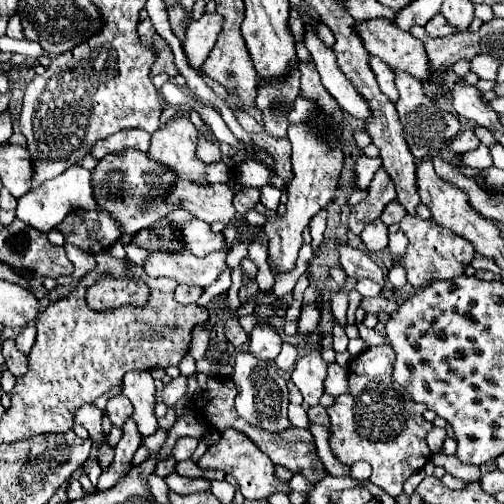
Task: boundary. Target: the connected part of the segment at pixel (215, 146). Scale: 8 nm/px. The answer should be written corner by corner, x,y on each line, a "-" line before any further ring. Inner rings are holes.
199,137
199,159
203,159
205,163
217,163
221,161
221,151
219,151
219,143
211,143
203,137

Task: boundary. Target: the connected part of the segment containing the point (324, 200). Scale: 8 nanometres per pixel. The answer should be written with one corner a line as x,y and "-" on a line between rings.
313,61
299,63
299,71
301,71
301,95
317,105
317,117
307,123
289,125
289,141
293,147
291,161
293,161
295,177
287,187
287,195
289,195
287,213
283,217
279,217
277,213
267,211
267,208
261,203
255,207
259,213
265,213
269,219
269,223
263,227
263,231
269,237
269,261
275,267
275,273
285,273
285,271
295,269
297,253
303,245
301,233
309,225
311,217
317,215
321,209
325,209
327,203
335,197
335,191
339,185
333,175
339,175
343,169
341,145
333,145
333,143
339,143
339,135
341,135
339,125
343,119
343,109
329,95
329,91
321,85
321,79
319,79
319,73
313,65

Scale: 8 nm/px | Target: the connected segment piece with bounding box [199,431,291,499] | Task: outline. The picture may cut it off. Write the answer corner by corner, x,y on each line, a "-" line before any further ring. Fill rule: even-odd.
223,431
219,443
211,445
207,453
199,459
199,467
223,469
237,481
245,499
269,499
273,493
285,493
285,495
291,493
287,481
275,477
275,463
271,463
271,459
267,459
263,451
259,451
253,443
249,443
245,435
239,435
239,431

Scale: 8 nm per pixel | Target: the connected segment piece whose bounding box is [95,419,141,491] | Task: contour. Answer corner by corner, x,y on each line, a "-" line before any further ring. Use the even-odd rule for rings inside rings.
127,419
127,423
123,425
123,437
115,447
113,463
101,473
97,487
95,487
97,491
107,491
107,489
115,487
131,471
133,455
139,445
141,445
139,431
135,431
135,423
131,423
131,419

